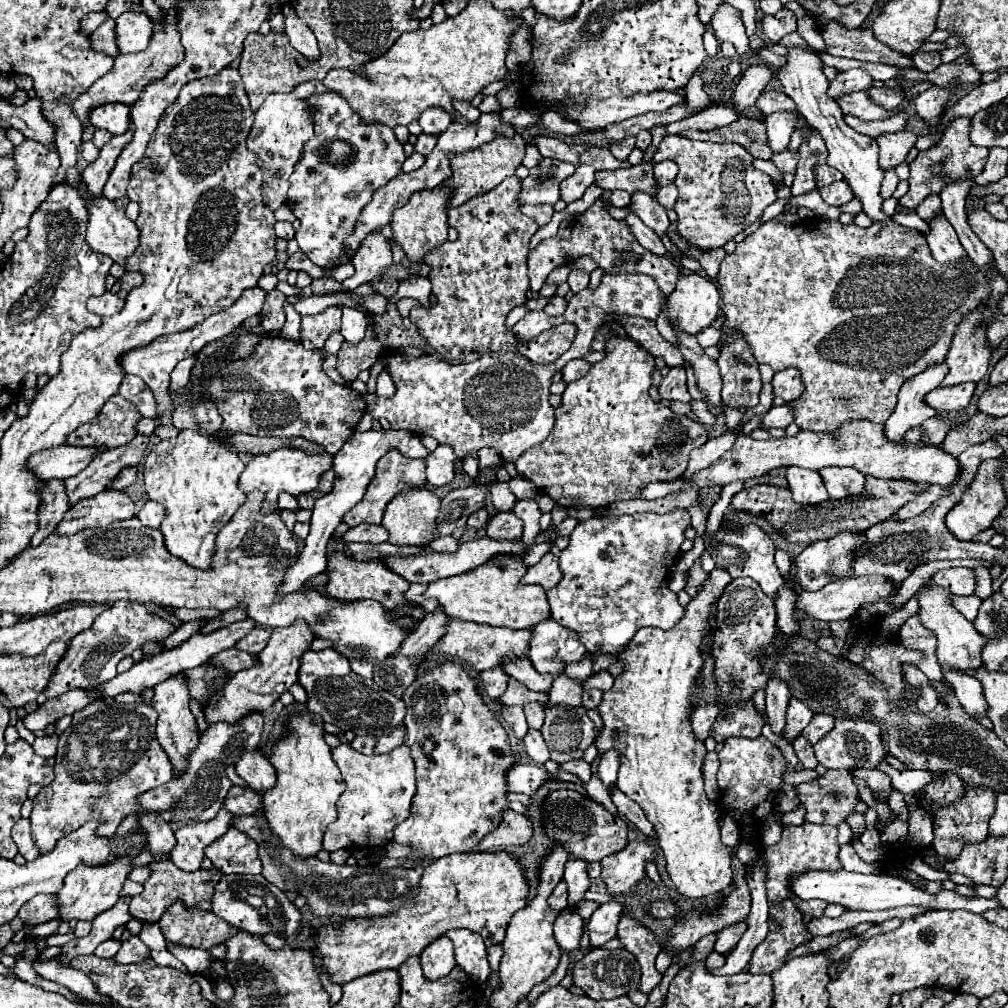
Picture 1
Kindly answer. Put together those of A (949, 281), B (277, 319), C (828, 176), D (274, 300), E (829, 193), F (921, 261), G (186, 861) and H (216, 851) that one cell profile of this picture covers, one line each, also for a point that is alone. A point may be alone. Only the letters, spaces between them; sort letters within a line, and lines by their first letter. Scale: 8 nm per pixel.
A F
B D
C
E
G
H

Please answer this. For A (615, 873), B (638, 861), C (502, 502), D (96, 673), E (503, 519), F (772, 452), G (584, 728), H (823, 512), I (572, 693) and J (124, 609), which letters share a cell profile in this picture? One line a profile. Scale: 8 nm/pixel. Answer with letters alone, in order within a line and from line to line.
A B
C
D J
E
F
G
H
I

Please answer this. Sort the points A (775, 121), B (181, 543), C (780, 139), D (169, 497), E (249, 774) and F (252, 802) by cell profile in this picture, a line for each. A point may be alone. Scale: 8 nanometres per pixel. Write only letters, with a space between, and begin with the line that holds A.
A C
B D
E
F

